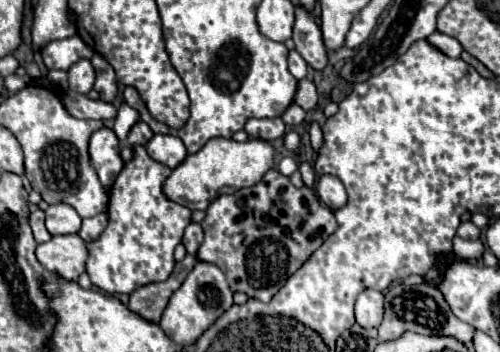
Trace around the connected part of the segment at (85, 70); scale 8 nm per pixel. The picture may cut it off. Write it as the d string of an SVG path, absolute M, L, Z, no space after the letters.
M78 60L70 70L68 70L68 82L70 82L70 90L80 92L80 94L88 94L88 90L92 90L96 80L96 72L90 64L90 60Z

